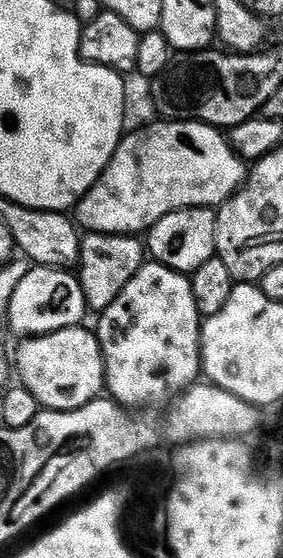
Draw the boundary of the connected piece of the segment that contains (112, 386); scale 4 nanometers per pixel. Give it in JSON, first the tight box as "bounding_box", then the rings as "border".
{"bounding_box":[95,262,203,409],"border":[[[146,262],[139,273],[127,281],[123,293],[111,301],[109,308],[100,312],[98,319],[101,320],[95,326],[95,334],[105,359],[105,385],[114,403],[126,409],[141,409],[137,407],[149,407],[152,403],[164,404],[170,397],[194,386],[196,379],[193,378],[201,371],[203,316],[195,305],[190,276],[173,271],[162,263]]]}

